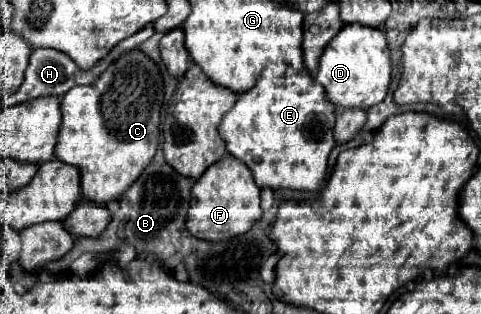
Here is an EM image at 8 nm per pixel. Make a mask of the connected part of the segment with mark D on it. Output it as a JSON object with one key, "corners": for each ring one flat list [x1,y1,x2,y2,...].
{"corners":[[346,24,324,48,316,82,324,88,332,104,344,108,362,108,380,104,388,94,390,84,390,50,386,34,380,28,368,28,358,24]]}

